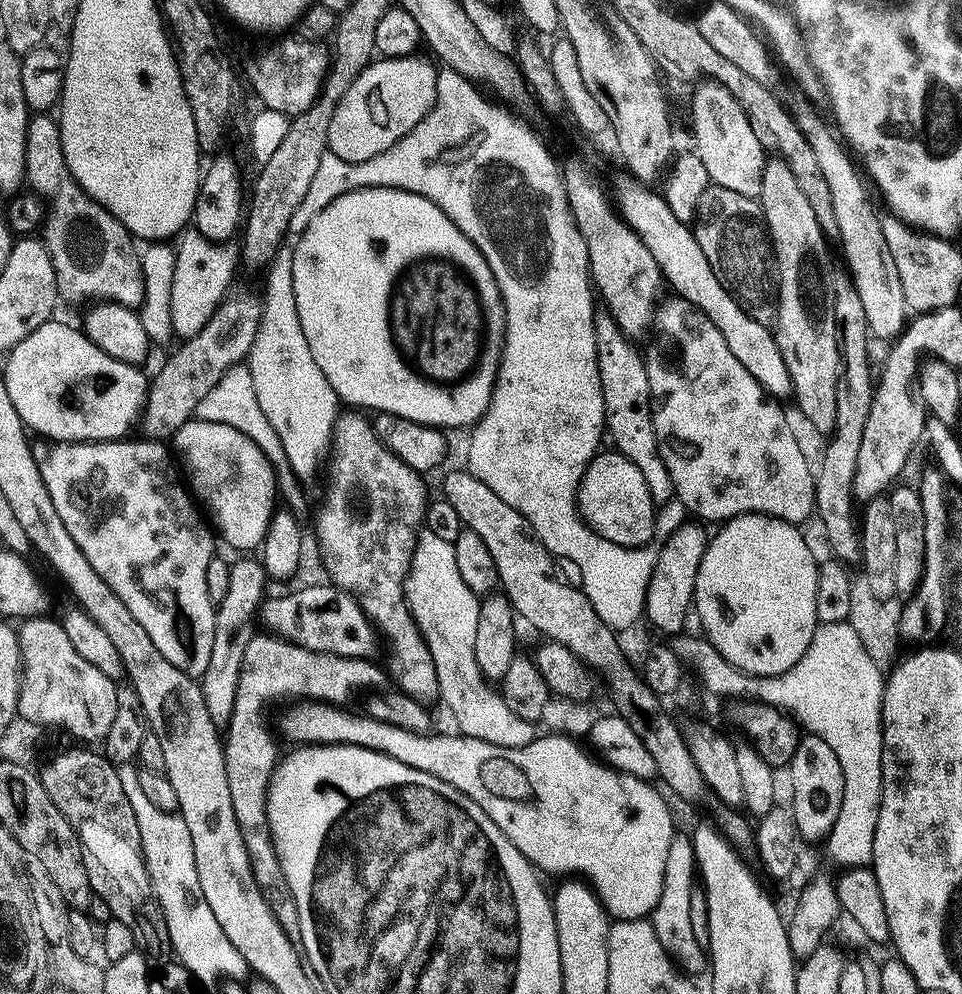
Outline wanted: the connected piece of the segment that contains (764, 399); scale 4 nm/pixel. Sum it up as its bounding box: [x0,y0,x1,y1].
[644,298,817,526]

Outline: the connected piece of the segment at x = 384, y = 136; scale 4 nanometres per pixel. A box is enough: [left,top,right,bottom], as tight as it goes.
[328,55,438,164]

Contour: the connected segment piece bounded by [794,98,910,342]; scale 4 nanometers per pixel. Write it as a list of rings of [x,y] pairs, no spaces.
[[[800,98],[796,108],[794,107],[794,117],[810,142],[814,155],[818,158],[822,175],[830,185],[830,194],[834,198],[834,214],[838,217],[838,238],[840,242],[844,242],[844,256],[848,259],[852,283],[856,285],[862,298],[862,306],[866,310],[869,333],[875,339],[877,336],[880,340],[895,342],[899,340],[909,323],[910,309],[906,302],[906,294],[902,294],[902,278],[898,278],[898,266],[894,266],[890,246],[886,246],[886,234],[882,234],[881,213],[876,213],[876,208],[868,197],[868,190],[864,186],[865,177],[858,171],[853,157],[841,144],[837,133],[833,129],[832,133],[827,122],[818,113],[812,112],[811,107],[813,108],[813,105],[807,99]]]

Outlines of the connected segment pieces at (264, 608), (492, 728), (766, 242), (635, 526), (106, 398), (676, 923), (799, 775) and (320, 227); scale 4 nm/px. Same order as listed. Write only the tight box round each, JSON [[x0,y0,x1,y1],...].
[[258,582,382,661],[406,530,538,748],[694,184,778,325],[578,450,658,548],[2,323,149,444],[650,834,710,974],[790,734,844,841],[294,188,508,430]]

